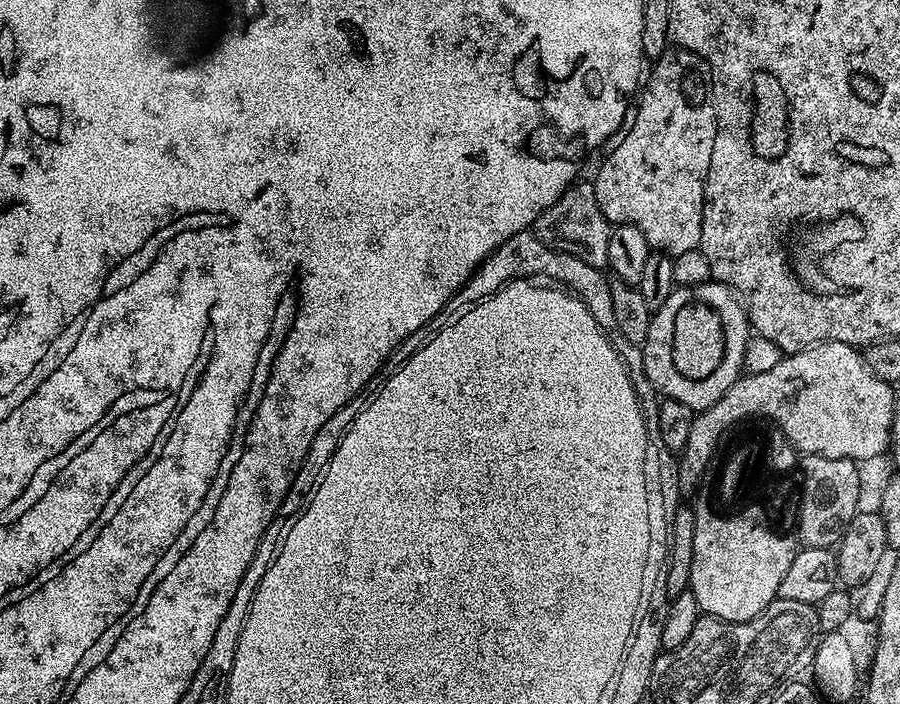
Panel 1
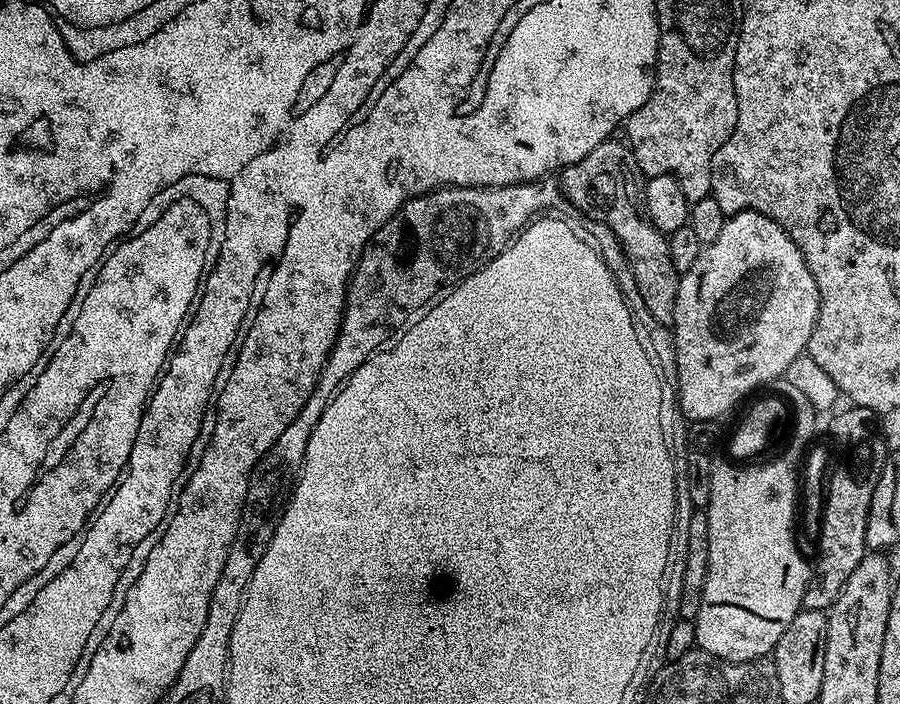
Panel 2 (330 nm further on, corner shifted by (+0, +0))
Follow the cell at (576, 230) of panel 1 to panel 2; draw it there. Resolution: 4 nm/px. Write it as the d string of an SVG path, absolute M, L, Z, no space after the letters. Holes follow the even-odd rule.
M609 138L590 150L586 158L563 169L558 183L569 205L573 204L587 219L602 222L618 234L618 242L622 242L622 250L630 262L630 270L634 274L634 282L638 282L638 294L642 294L646 310L650 310L658 322L671 326L681 273L676 272L674 262L670 262L668 236L658 231L644 215L642 184L636 181L636 171L636 160L627 143L620 141L619 144L616 138Z

